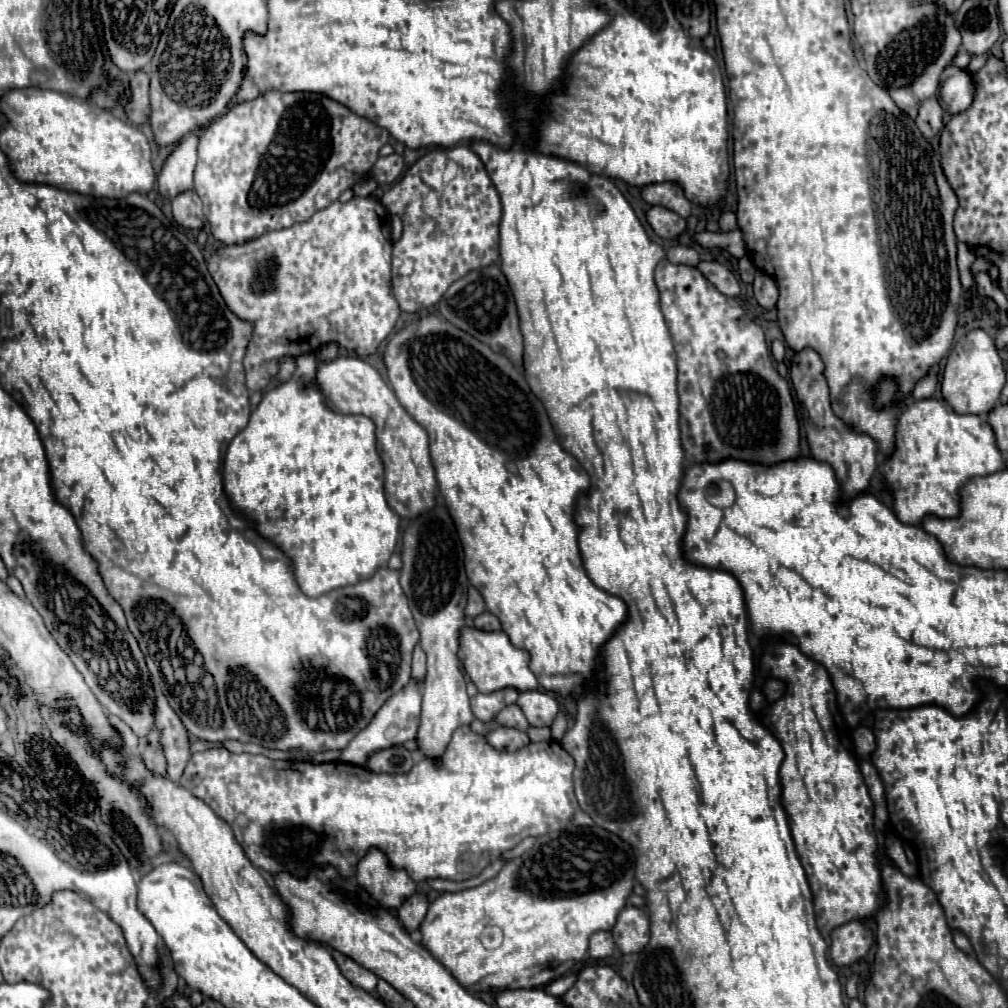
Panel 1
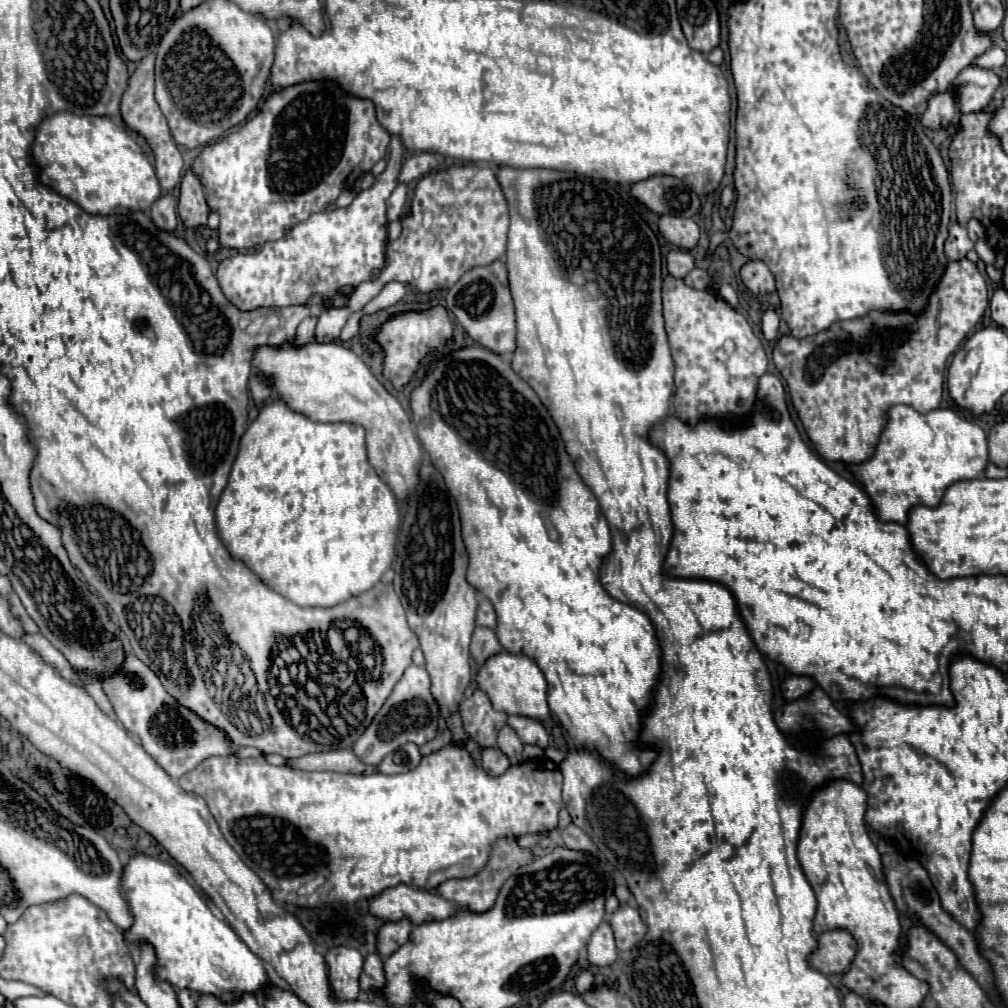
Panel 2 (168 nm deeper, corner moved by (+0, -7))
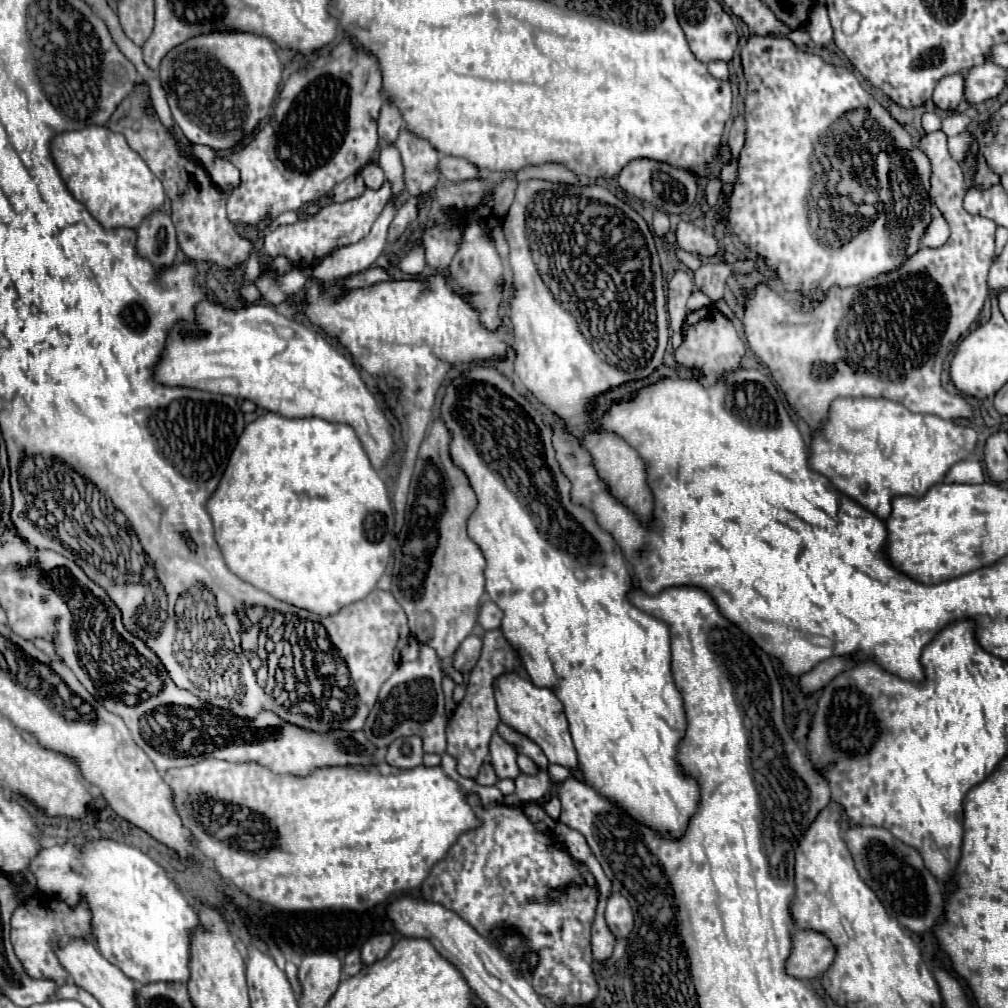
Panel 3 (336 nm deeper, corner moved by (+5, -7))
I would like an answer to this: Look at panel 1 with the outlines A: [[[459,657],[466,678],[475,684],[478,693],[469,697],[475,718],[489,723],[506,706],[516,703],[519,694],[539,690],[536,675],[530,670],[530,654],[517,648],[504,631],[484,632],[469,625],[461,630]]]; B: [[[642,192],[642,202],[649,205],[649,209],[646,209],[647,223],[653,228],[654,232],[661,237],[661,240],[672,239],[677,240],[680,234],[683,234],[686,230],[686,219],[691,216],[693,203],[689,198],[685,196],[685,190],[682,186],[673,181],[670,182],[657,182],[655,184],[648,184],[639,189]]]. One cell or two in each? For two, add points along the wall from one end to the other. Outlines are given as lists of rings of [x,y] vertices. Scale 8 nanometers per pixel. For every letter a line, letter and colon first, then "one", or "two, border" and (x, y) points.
A: two, border (478, 693), (491, 693), (502, 688), (512, 688), (519, 693)
B: two, border (650, 206), (654, 204), (663, 205), (680, 214), (685, 219)

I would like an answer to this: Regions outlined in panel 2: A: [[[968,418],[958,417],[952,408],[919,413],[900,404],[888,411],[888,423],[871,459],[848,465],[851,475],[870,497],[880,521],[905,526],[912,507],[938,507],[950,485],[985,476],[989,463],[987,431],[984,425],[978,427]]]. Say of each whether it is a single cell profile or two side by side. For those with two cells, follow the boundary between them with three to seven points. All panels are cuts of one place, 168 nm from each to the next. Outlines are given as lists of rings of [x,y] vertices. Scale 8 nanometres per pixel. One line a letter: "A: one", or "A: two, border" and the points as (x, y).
A: one

